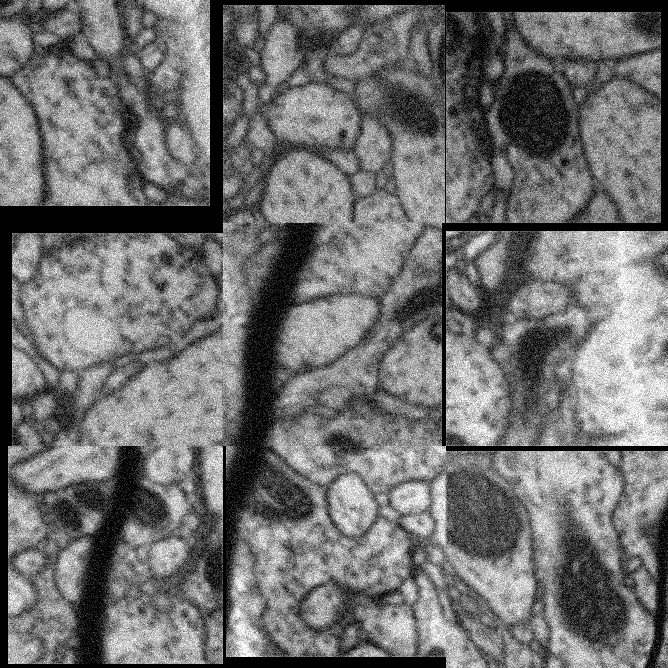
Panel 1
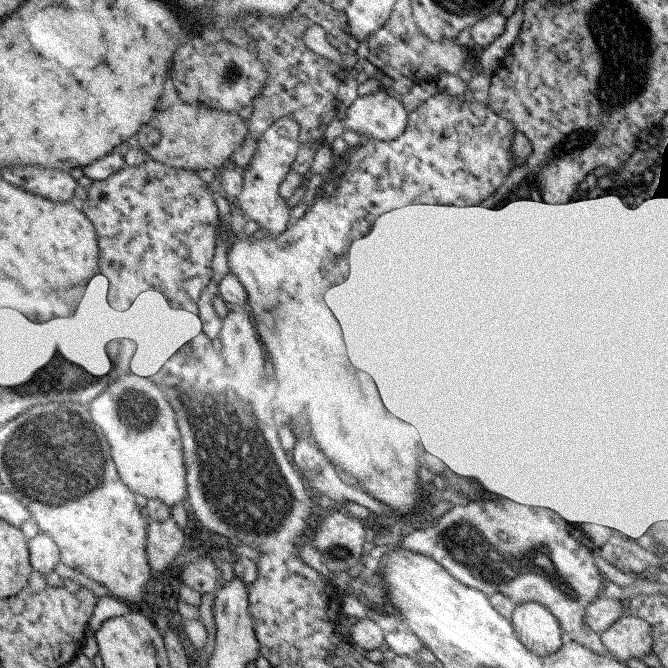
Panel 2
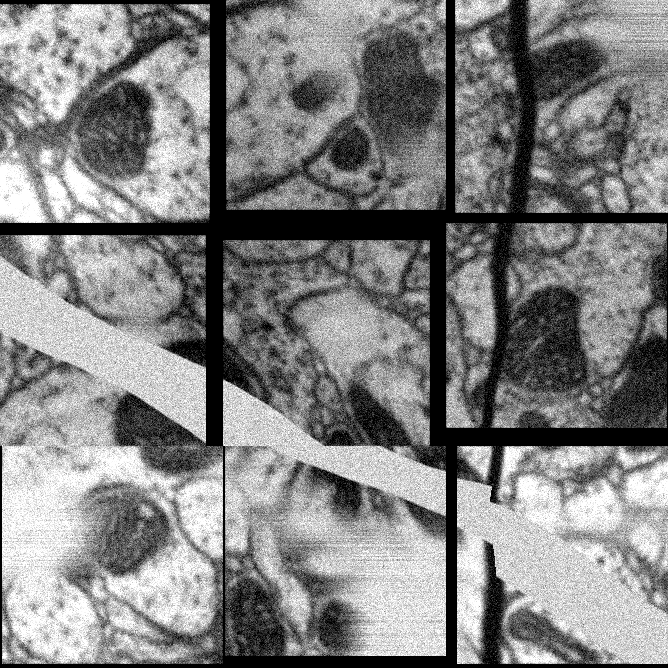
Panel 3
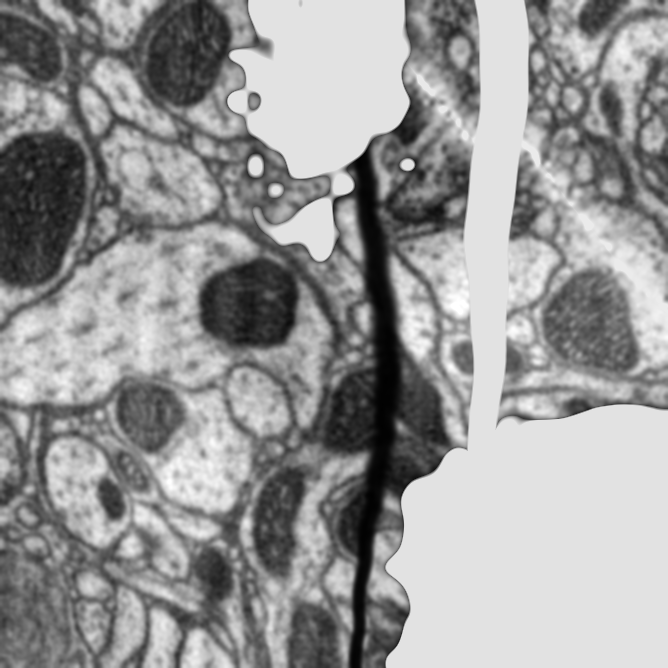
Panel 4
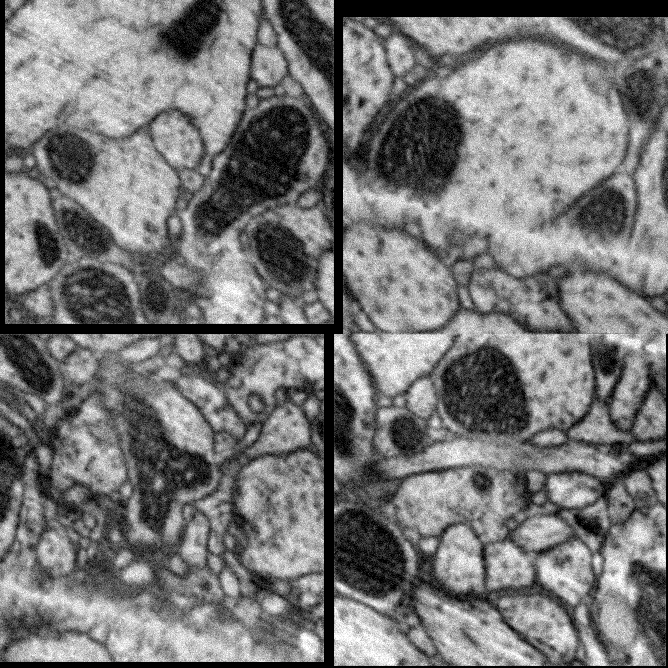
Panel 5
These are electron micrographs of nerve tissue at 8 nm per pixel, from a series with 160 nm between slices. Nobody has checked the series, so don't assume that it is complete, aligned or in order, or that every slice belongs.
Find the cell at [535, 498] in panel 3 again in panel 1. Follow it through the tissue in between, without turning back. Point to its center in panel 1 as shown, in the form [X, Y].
[352, 507]

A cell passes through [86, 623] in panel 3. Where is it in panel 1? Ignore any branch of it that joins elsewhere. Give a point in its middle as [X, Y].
[310, 200]

